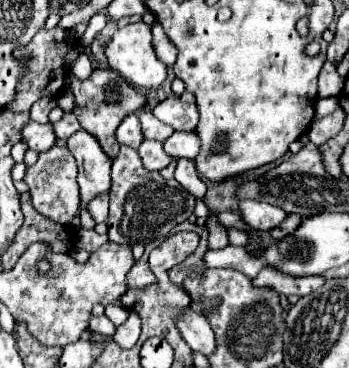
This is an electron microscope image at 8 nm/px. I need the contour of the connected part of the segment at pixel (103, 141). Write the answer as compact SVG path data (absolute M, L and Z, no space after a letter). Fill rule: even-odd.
M94 70L92 76L84 82L76 80L76 76L72 76L72 72L68 72L66 90L70 90L76 96L74 114L80 122L80 126L86 132L90 132L94 138L98 138L102 150L108 154L108 158L114 160L116 154L118 154L118 142L116 142L116 136L114 136L118 124L128 114L140 110L146 104L146 98L140 92L136 92L118 72L112 72L112 70ZM88 102L94 102L94 104L88 104Z

